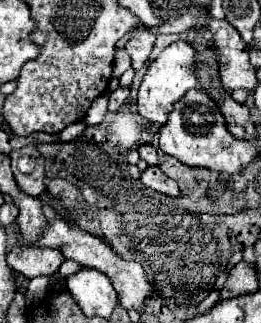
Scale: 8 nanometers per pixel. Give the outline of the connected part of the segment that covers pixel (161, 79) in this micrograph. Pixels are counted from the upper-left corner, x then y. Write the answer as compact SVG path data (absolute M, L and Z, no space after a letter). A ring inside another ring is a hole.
M175 41L167 49L161 51L161 55L149 65L147 75L141 81L137 107L139 113L153 123L163 125L169 119L169 113L173 111L173 105L189 91L197 87L197 75L195 75L195 61L193 61L193 47L187 41Z

